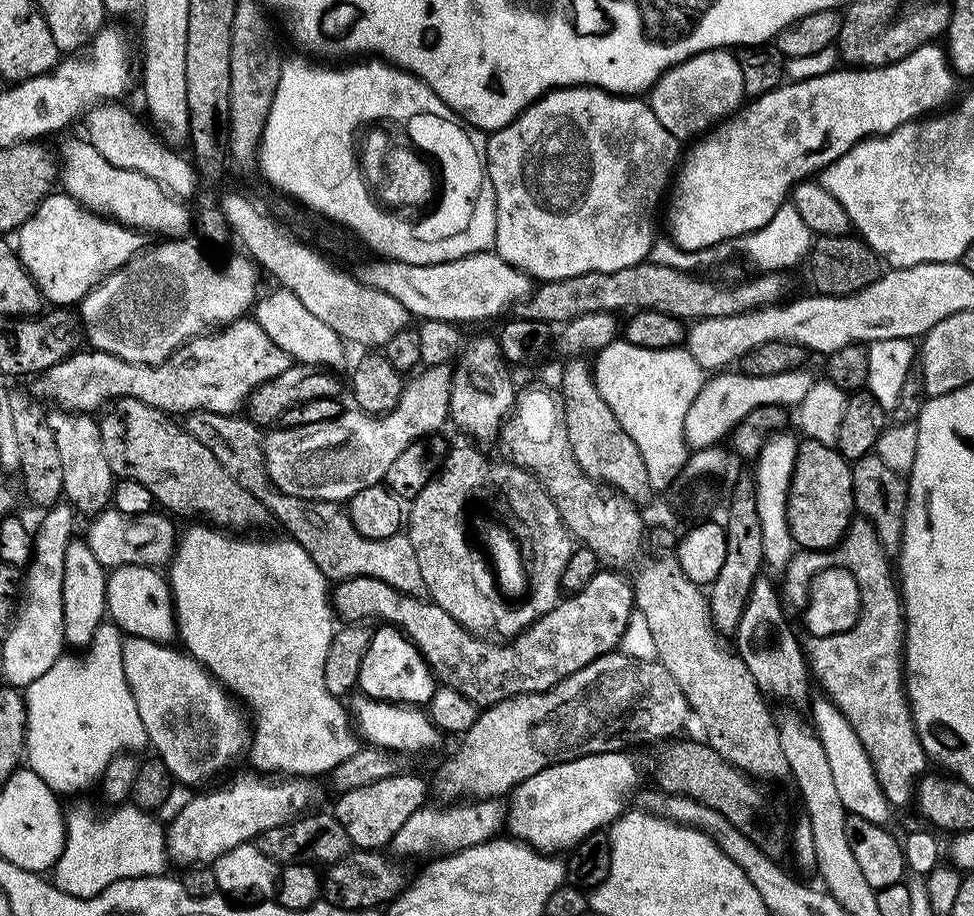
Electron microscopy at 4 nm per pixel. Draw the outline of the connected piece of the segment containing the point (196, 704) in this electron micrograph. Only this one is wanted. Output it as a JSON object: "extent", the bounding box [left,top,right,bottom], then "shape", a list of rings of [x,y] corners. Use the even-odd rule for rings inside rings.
{"extent":[121,636,250,786],"shape":[[[141,636],[127,637],[121,646],[122,670],[148,735],[147,743],[156,751],[153,753],[164,763],[173,781],[180,786],[189,786],[226,771],[239,756],[247,753],[250,747],[250,720],[245,709],[203,664],[188,655],[187,651],[179,647],[171,648],[170,645]]]}

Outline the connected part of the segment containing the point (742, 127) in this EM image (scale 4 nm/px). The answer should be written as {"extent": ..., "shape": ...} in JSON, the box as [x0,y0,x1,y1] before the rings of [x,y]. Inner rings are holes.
{"extent":[666,42,958,252],"shape":[[[933,42],[923,44],[922,47],[918,50],[914,50],[906,58],[902,58],[898,62],[887,64],[881,68],[844,66],[839,70],[833,70],[822,74],[820,77],[810,78],[809,80],[793,80],[791,82],[781,83],[780,86],[774,90],[749,99],[735,115],[716,124],[707,134],[701,135],[699,139],[692,144],[694,145],[692,153],[690,153],[688,157],[686,157],[687,155],[683,157],[682,163],[678,168],[678,175],[674,180],[674,187],[670,192],[670,199],[666,204],[666,212],[668,208],[668,228],[672,231],[671,243],[679,248],[684,248],[686,251],[701,252],[706,248],[713,248],[718,244],[732,242],[739,237],[744,237],[750,232],[758,231],[759,228],[766,226],[766,224],[770,222],[775,212],[789,199],[792,189],[795,188],[797,184],[823,172],[828,165],[833,164],[839,156],[849,152],[851,148],[860,143],[860,141],[874,136],[884,136],[887,132],[894,131],[898,126],[909,124],[912,120],[927,117],[933,110],[943,109],[945,105],[949,103],[947,100],[951,98],[952,91],[956,88],[956,80],[958,81],[957,73],[948,62],[945,49],[941,47],[939,43]]]}

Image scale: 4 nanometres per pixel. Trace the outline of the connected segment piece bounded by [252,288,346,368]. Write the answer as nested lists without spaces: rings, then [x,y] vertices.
[[[274,288],[274,291],[257,299],[252,312],[256,323],[267,337],[295,363],[337,368],[336,366],[343,362],[345,341],[336,331],[331,330],[326,322],[319,321],[310,310],[306,309],[292,292]]]

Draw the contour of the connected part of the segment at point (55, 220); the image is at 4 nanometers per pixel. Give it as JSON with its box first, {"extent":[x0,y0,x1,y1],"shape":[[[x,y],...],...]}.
{"extent":[14,192,146,308],"shape":[[[65,192],[49,193],[36,205],[35,213],[16,231],[14,242],[17,256],[32,276],[42,297],[58,308],[77,305],[112,272],[116,272],[137,255],[146,244],[145,237],[137,230],[128,228],[111,219],[100,216],[78,203]]]}

